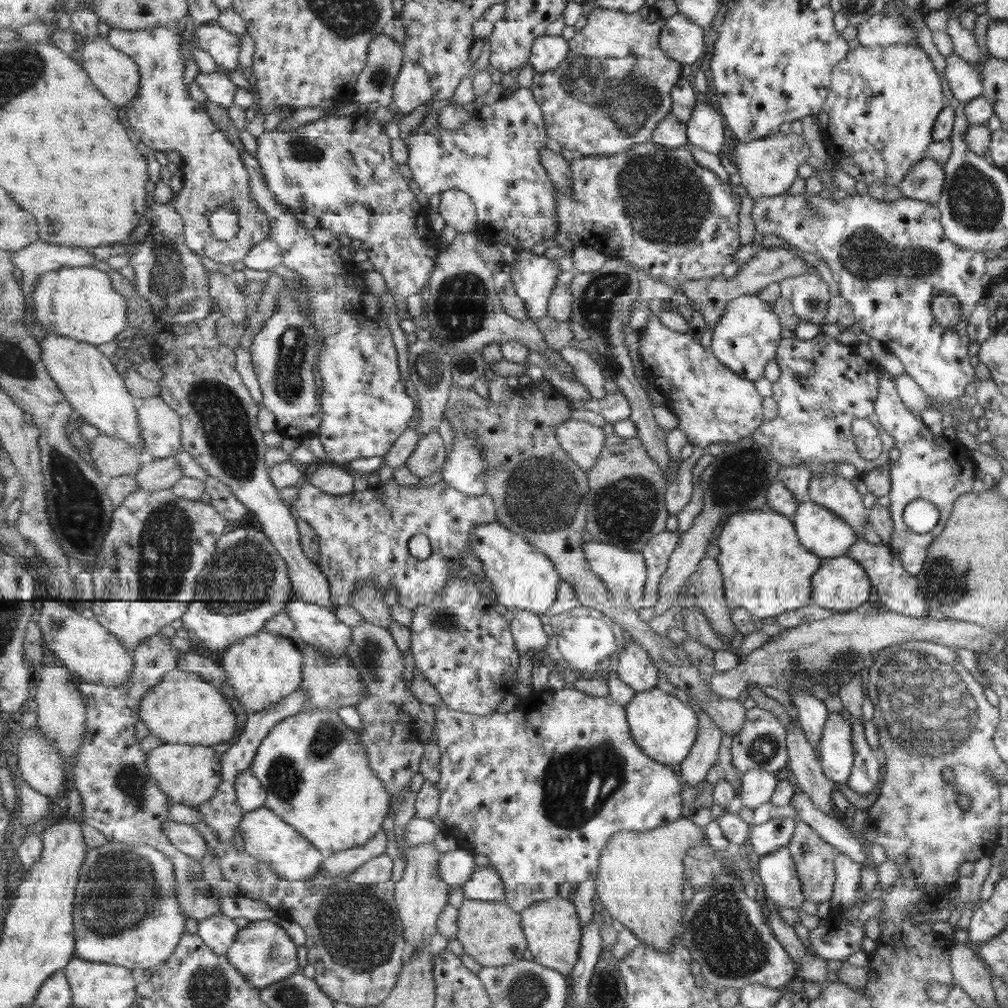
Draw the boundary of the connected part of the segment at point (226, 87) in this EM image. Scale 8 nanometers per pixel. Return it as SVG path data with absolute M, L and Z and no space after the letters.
M220 69L212 73L199 72L195 81L206 94L209 101L227 108L235 102L235 93L239 87Z

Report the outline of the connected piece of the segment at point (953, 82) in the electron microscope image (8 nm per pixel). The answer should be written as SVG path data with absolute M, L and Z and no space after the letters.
M953 52L944 60L943 76L947 80L947 86L949 86L954 102L965 104L981 94L982 86L975 68Z

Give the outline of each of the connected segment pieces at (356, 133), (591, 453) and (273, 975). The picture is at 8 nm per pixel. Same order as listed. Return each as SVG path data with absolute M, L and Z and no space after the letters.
M353 112L348 116L323 116L316 121L305 123L299 128L283 132L275 128L265 131L257 138L256 159L262 164L267 187L275 195L277 203L296 215L312 215L318 219L320 227L332 230L337 237L345 235L349 239L361 241L362 250L387 281L391 294L403 297L422 294L425 284L434 274L438 250L431 250L427 208L419 204L415 192L411 192L407 180L399 172L399 163L392 155L392 139L385 134L374 112Z
M569 419L560 424L558 439L567 455L585 472L597 466L599 456L606 443L606 435L601 427L589 422Z
M270 920L250 921L240 929L235 943L226 955L255 988L267 988L270 984L288 979L300 971L297 944L291 940L291 936L280 923Z

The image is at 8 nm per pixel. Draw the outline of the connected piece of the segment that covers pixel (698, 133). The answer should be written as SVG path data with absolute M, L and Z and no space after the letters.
M699 98L686 125L689 140L696 148L716 155L720 152L723 146L721 115L707 100Z

